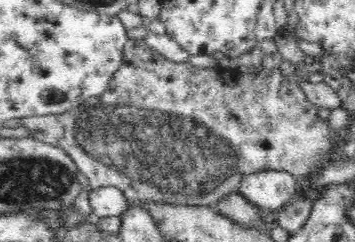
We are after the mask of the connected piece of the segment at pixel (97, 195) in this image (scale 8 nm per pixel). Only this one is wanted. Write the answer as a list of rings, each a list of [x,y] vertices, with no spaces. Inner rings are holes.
[[[112,185],[90,189],[90,200],[94,215],[101,219],[109,216],[124,216],[132,206],[125,192]]]

